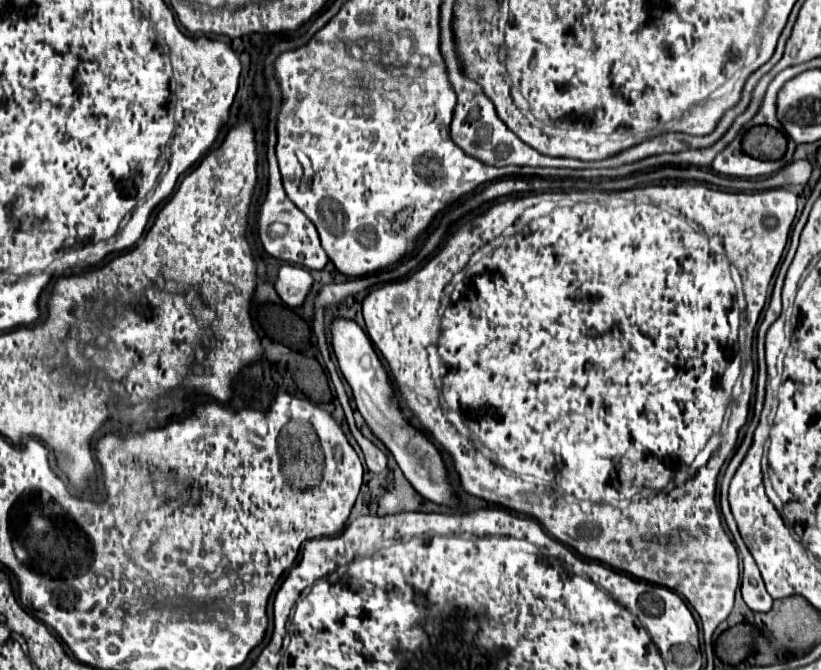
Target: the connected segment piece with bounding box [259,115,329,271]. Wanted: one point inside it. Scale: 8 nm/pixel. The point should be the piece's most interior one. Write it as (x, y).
(300, 245)

